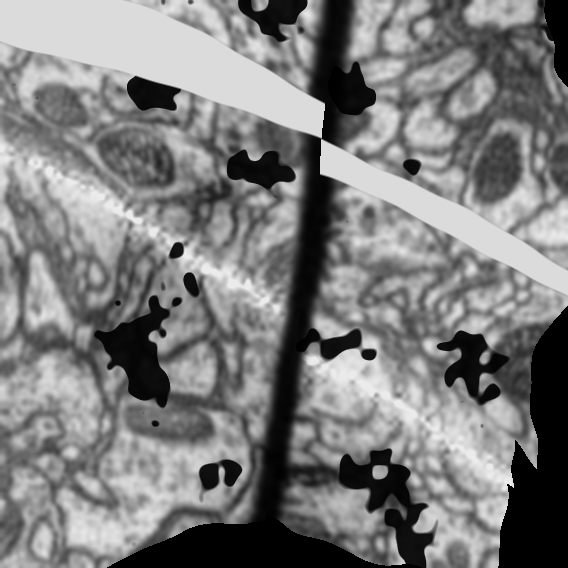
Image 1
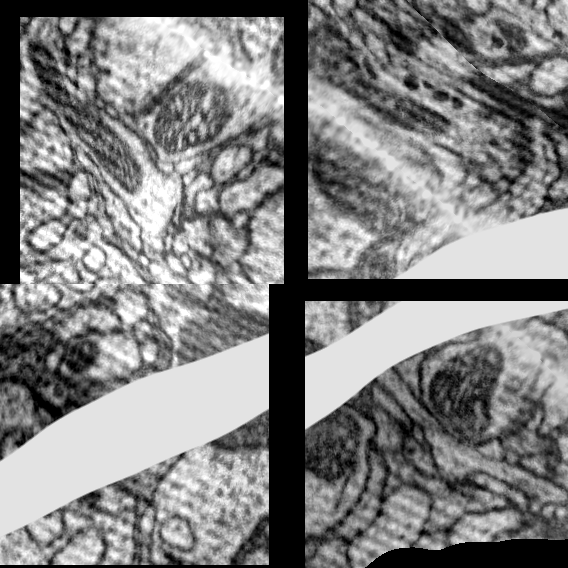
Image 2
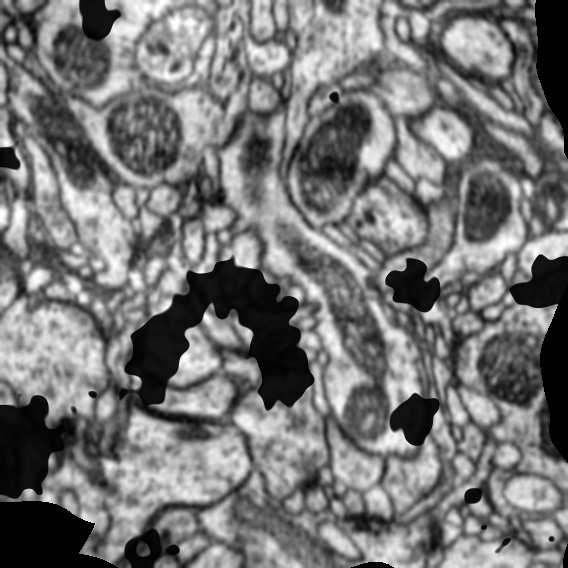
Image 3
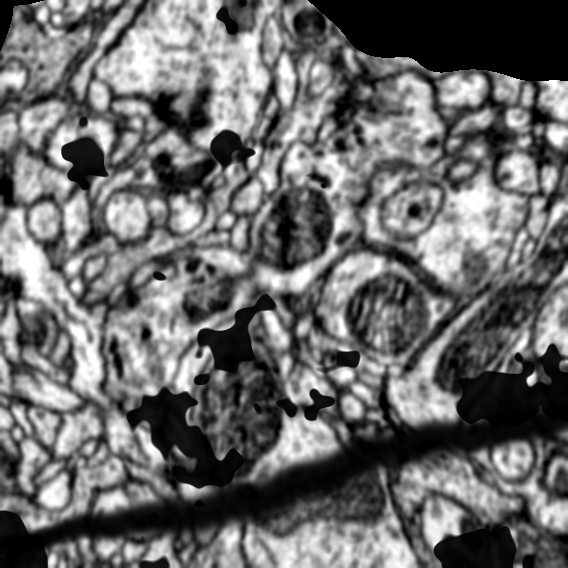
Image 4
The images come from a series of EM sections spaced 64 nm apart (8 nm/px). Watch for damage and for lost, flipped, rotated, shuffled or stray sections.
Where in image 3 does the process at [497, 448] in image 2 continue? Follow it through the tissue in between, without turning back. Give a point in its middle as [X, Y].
[347, 463]

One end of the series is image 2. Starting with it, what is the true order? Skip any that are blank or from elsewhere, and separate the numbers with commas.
2, 4, 1, 3

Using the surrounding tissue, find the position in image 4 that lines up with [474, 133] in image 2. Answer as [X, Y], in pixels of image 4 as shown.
[161, 322]

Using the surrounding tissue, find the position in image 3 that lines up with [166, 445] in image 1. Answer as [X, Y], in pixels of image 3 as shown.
[166, 453]

